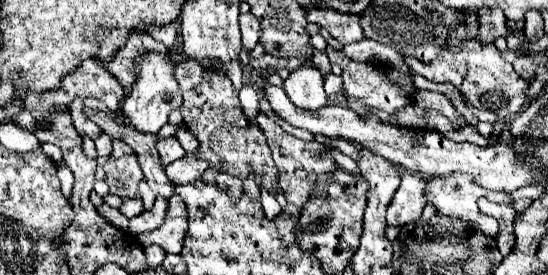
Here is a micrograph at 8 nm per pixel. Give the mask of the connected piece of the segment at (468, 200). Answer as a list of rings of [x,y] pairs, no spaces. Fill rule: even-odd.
[[[440,176],[440,178],[432,178],[426,182],[424,188],[424,198],[428,204],[432,204],[436,208],[436,216],[448,216],[448,218],[458,218],[458,220],[468,220],[472,224],[476,224],[486,236],[496,238],[498,232],[498,222],[486,214],[480,212],[478,208],[478,198],[486,196],[492,202],[508,202],[510,204],[510,194],[508,192],[490,192],[486,188],[480,188],[478,184],[472,184],[472,180],[468,180],[468,176]]]

